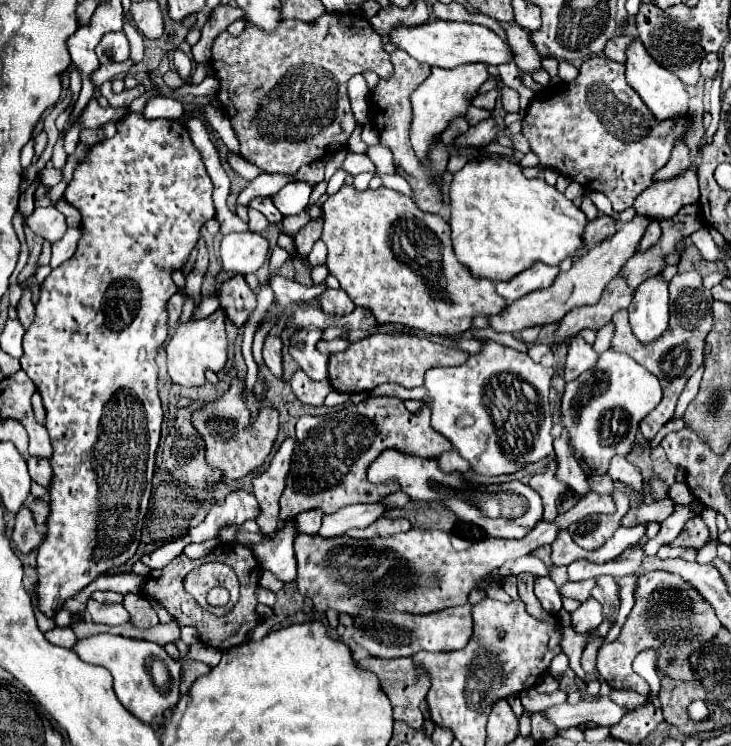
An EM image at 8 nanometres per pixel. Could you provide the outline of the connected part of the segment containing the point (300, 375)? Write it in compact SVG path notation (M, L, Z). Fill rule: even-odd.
M296 372L290 380L290 386L294 394L306 404L316 404L316 400L324 400L333 389L328 379L312 380L304 372Z

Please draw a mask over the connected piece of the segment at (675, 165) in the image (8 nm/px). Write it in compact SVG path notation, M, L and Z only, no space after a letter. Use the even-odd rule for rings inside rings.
M680 136L676 140L676 146L672 148L672 156L670 160L666 162L666 166L662 170L658 170L654 174L654 180L668 180L668 178L674 178L678 174L682 174L686 168L688 168L688 162L690 160L690 150L688 150L688 144L686 144L686 138Z

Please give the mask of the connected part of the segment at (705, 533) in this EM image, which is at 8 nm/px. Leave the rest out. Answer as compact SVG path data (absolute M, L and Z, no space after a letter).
M700 516L692 518L686 528L680 532L680 536L670 546L684 546L684 548L702 548L710 540L710 530L704 524Z

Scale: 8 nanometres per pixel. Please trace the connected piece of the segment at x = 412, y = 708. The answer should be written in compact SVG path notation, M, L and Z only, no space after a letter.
M364 658L364 660L360 660L360 666L374 672L380 678L380 682L382 682L382 686L392 702L392 710L394 710L396 718L410 724L412 728L420 728L424 722L422 712L420 712L420 702L424 702L426 692L430 690L428 674L420 666L416 666L412 658L392 658L392 660Z

